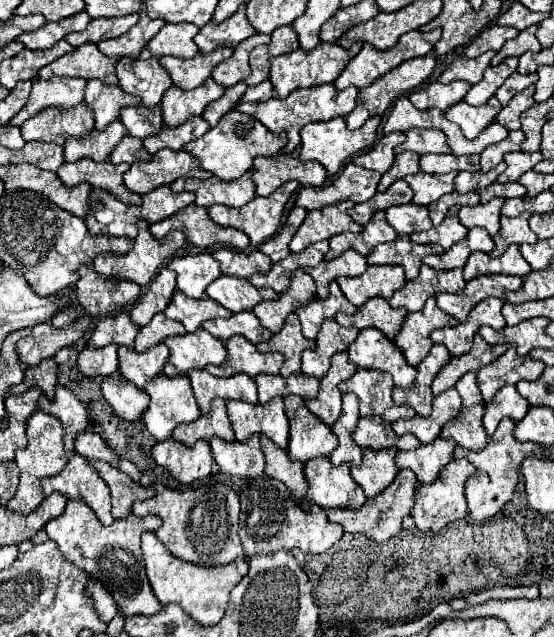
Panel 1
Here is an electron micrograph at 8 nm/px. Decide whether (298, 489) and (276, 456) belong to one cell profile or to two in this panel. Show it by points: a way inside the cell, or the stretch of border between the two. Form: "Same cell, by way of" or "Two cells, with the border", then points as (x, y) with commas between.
Same cell, by way of (283, 474)

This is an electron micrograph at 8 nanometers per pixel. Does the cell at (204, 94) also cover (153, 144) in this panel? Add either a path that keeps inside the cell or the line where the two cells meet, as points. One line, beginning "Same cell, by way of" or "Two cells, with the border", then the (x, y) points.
Two cells, with the border (164, 126), (166, 126), (166, 128), (177, 128), (179, 125), (185, 124), (185, 121), (190, 120), (192, 116), (202, 116)

